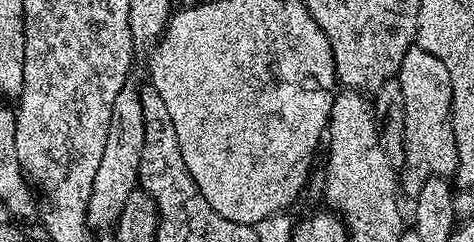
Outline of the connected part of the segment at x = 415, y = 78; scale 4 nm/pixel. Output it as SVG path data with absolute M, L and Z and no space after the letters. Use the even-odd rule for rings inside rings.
M417 47L404 55L397 81L404 91L404 123L406 124L406 167L400 173L400 185L407 198L417 197L423 181L450 179L458 171L458 152L450 112L452 111L452 79L448 67L432 51Z

